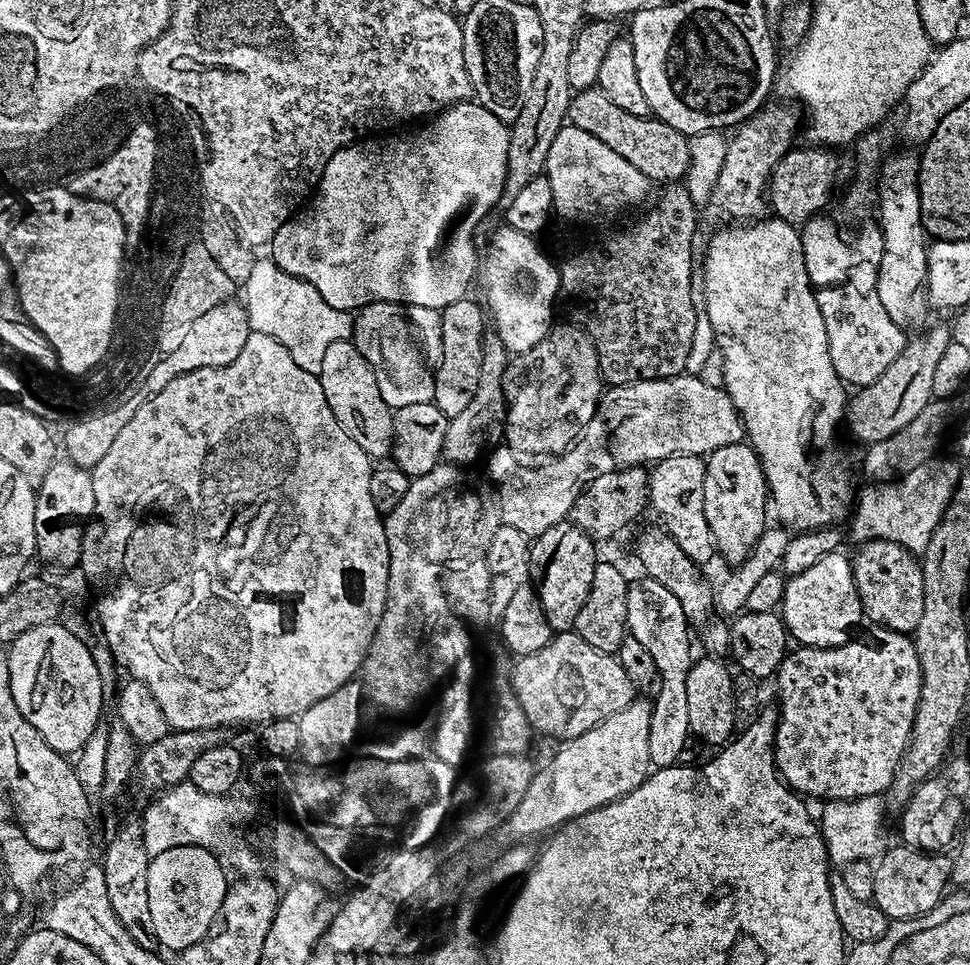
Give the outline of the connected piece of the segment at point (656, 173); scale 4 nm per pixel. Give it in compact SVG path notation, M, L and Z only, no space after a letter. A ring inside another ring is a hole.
M598 87L577 91L568 107L568 120L571 127L586 130L586 134L594 134L598 142L610 146L610 150L622 154L630 166L638 166L649 181L680 182L688 175L690 166L690 150L688 137L683 136L674 126L666 126L666 122L653 118L651 115L635 116L626 114L626 110L614 106L606 94Z

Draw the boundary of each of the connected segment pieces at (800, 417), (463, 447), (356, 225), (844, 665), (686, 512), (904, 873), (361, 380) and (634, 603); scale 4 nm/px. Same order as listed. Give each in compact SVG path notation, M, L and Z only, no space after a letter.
M768 219L744 222L741 228L724 228L713 234L704 256L704 304L716 331L715 347L724 355L723 389L744 422L747 443L762 462L771 511L776 511L775 519L793 533L814 532L847 521L858 496L858 488L852 485L852 464L836 441L850 392L830 362L826 322L822 322L816 289L806 270L797 225Z
M495 330L484 333L482 348L482 374L478 374L478 390L474 398L458 414L450 417L446 426L443 459L457 466L472 466L475 460L483 461L493 448L504 440L504 419L508 403L504 397L504 375L510 359L508 347Z
M457 102L457 103L455 103L455 104L453 104L453 105L452 105L452 107L450 107L450 108L446 108L446 109L443 109L443 111L441 111L441 112L440 112L440 113L439 113L439 115L437 115L437 116L436 116L436 117L435 117L435 118L432 118L432 119L429 119L429 120L428 120L428 121L427 121L427 123L425 123L425 124L424 124L424 125L423 125L423 126L420 126L420 127L424 127L424 126L425 126L425 128L420 128L420 129L418 129L418 130L417 130L417 132L416 132L416 133L414 133L414 134L413 134L413 136L408 136L408 137L406 137L406 138L405 138L405 140L380 140L380 139L384 139L384 138L364 138L364 139L361 139L361 140L360 140L360 141L359 141L359 142L357 142L357 143L354 143L354 144L348 144L348 145L346 145L346 147L344 147L344 148L343 148L343 149L342 149L342 150L338 150L338 151L337 151L337 152L336 152L336 153L335 153L335 154L334 154L334 155L332 155L332 157L331 157L331 158L330 158L330 162L326 162L326 170L325 170L325 171L324 171L324 173L323 173L323 174L322 174L322 178L321 178L321 179L320 179L320 182L319 182L319 185L318 185L318 187L317 187L317 188L316 188L316 189L315 189L315 192L314 192L314 195L313 195L313 196L312 196L312 197L311 197L311 200L310 200L310 203L309 203L309 204L308 204L308 205L307 205L307 207L305 207L305 208L304 208L304 209L303 209L303 212L304 212L304 211L305 211L305 212L304 212L304 216L303 216L303 212L302 212L302 214L297 214L297 215L295 215L295 216L293 216L293 217L292 217L292 219L290 219L290 220L287 220L287 221L286 221L286 222L285 222L285 223L284 223L284 224L283 224L283 225L282 225L282 226L281 226L281 228L280 228L280 229L278 229L278 231L277 231L277 232L276 232L276 233L275 233L275 234L274 234L274 238L273 238L273 239L272 239L272 243L271 243L271 245L270 245L270 251L272 251L272 252L270 252L270 258L271 258L271 260L273 260L273 262L275 262L275 264L276 264L276 265L278 265L278 266L279 266L279 268L281 268L281 269L282 269L282 270L286 270L286 274L294 274L294 278L302 278L302 279L303 279L303 280L305 280L305 281L306 281L306 282L310 282L310 286L314 286L314 290L318 290L318 294L322 294L322 298L326 298L326 302L330 302L330 306L334 306L334 307L335 307L335 308L337 308L337 309L338 309L338 310L342 310L342 311L343 311L343 312L352 312L352 311L353 311L353 310L359 310L359 309L361 309L361 308L365 308L365 306L366 306L366 305L368 305L368 304L373 304L373 303L374 303L374 302L394 302L394 303L395 303L395 304L413 304L413 305L414 305L414 306L430 306L430 307L431 307L431 308L438 308L438 309L441 309L441 310L443 310L443 308L445 308L445 307L446 307L446 306L450 306L450 302L458 302L458 301L459 301L459 300L462 300L462 299L465 299L465 297L467 297L467 296L468 296L468 295L469 295L469 292L468 292L468 287L470 287L470 286L471 286L471 284L472 284L472 275L474 275L474 274L475 274L475 272L476 272L476 275L477 275L477 272L478 272L478 262L477 262L477 266L476 266L476 244L475 244L475 240L476 240L476 227L478 227L478 226L479 226L479 224L480 224L480 223L482 223L482 222L483 222L483 220L484 220L484 219L486 219L486 218L487 218L487 216L488 216L488 211L490 211L490 210L491 210L491 208L492 208L492 207L494 207L494 206L495 206L495 204L496 204L496 203L498 203L498 202L499 202L499 203L501 203L501 200L502 200L502 193L503 193L503 190L504 190L504 175L505 175L505 174L506 174L506 150L507 150L507 149L508 149L508 130L509 130L509 125L508 125L508 124L507 124L507 123L505 123L505 121L502 121L502 120L499 120L499 119L498 119L498 117L497 117L497 116L495 116L495 115L494 115L494 114L490 114L490 110L486 110L486 109L485 109L485 108L484 108L484 107L482 107L482 106L481 106L481 105L480 105L480 103L478 103L478 102Z
M872 626L869 629L865 636L857 635L855 638L849 638L847 642L839 644L836 648L797 647L789 651L784 661L780 663L780 671L774 677L776 692L780 695L776 721L776 771L780 773L784 783L797 794L803 794L805 797L817 796L820 802L850 800L887 793L888 787L894 782L904 752L908 749L914 726L914 714L918 710L922 690L922 666L918 662L915 639L909 633L895 632L879 626Z
M673 454L651 465L648 474L648 502L651 511L660 515L659 523L668 535L680 544L689 543L688 536L696 536L705 527L702 494L706 487L705 457L694 454Z
M907 846L889 847L879 857L874 878L873 901L887 914L889 921L921 916L943 900L950 888L950 860L944 854L929 854Z
M352 340L333 342L322 357L322 370L319 374L322 382L322 394L326 394L326 402L330 402L330 410L334 410L334 418L366 450L373 458L387 457L392 451L392 413L382 398L382 390L378 390L378 378L374 378L374 370L366 358L356 348Z
M649 576L631 579L626 592L626 618L629 635L638 639L653 657L658 681L650 718L650 756L656 768L672 767L680 759L685 742L690 739L687 707L686 675L694 663L690 646L690 631L681 600L662 582Z

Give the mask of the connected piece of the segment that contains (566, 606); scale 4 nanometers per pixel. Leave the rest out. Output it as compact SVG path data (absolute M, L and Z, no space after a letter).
M571 522L555 524L546 534L535 537L528 550L527 571L532 571L531 583L544 607L546 620L553 633L575 629L578 610L586 603L586 594L594 582L597 541L591 540L580 527Z

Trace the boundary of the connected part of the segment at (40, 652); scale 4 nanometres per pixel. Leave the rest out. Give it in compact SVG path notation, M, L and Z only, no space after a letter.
M60 622L34 626L7 645L10 668L10 694L22 710L22 718L46 738L55 752L79 753L80 747L101 723L106 685L90 658L90 650L74 638Z

